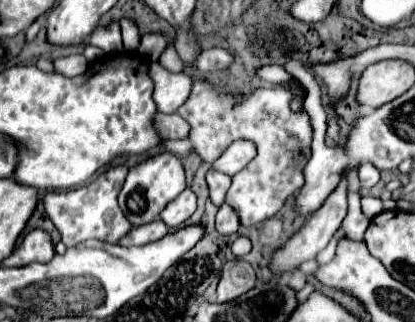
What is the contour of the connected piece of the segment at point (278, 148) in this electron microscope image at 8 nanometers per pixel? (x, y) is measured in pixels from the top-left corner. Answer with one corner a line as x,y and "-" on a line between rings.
199,80
193,82
191,96
177,110
191,124
191,134
189,134
189,138
183,140
165,140
163,144
165,144
165,150
171,152
171,154
189,156
191,152
195,152
201,160
211,164
223,154
223,150
233,140
247,138
247,140
255,142
257,144
257,156
255,156
255,160
251,160
247,164
247,168
241,170
241,174
235,174
233,184
229,188
229,198
227,198
227,204
237,212
241,226
255,226
255,224
275,216
283,208
285,200
303,188
303,166
307,164
309,154
311,154
311,124
309,124
309,116
307,116
305,110
299,112
299,114
289,110
289,102
293,98
289,88
283,88
283,86
279,86
279,88
261,88
261,90
257,90
255,94
251,94
251,96
247,96
243,100
237,100
237,98
239,96
217,92
207,82
199,82

